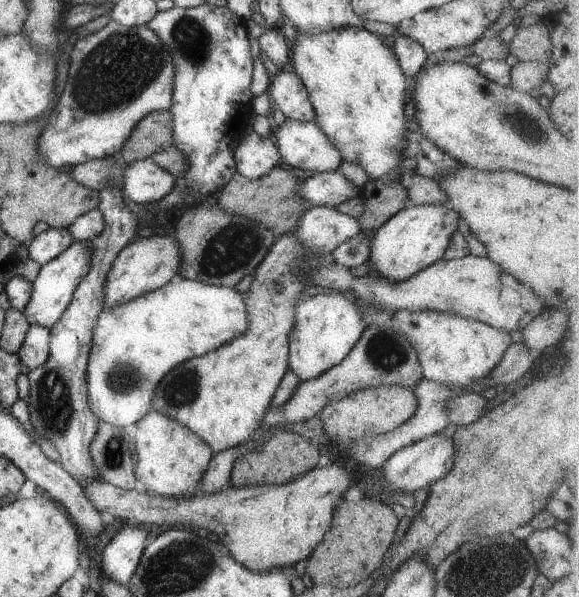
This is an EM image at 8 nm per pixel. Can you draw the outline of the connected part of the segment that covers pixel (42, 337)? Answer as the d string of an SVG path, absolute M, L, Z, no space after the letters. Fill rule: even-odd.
M30 325L24 342L17 352L21 364L30 370L42 366L49 356L50 329L44 326Z

